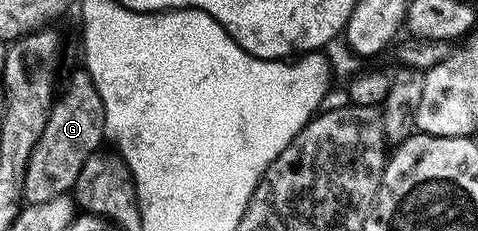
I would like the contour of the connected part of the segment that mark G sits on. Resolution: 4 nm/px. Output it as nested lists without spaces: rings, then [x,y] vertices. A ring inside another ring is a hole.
[[[79,69],[68,79],[64,92],[55,96],[52,108],[48,111],[46,129],[42,129],[42,135],[30,153],[29,163],[26,165],[25,179],[22,181],[21,193],[25,204],[41,203],[51,201],[59,195],[69,194],[75,188],[78,181],[78,173],[82,173],[82,165],[91,155],[101,150],[100,143],[105,142],[104,138],[104,114],[102,113],[102,99],[98,97],[98,89],[94,89],[94,81],[87,73],[87,70]]]

